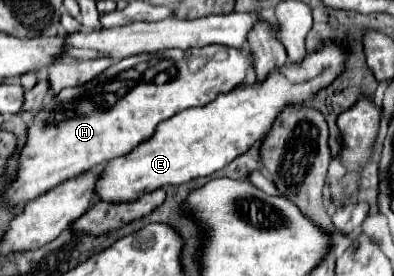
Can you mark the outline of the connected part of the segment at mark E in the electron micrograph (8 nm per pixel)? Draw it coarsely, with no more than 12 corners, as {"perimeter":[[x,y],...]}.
{"perimeter":[[324,45],[162,121],[108,161],[98,201],[208,177],[344,71]]}

